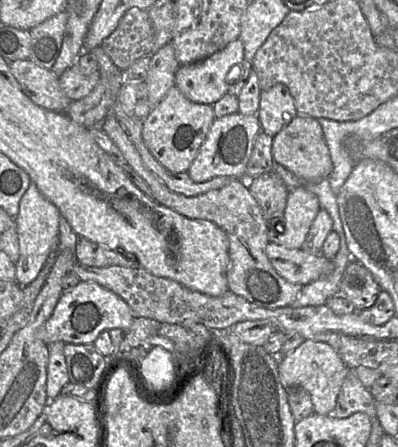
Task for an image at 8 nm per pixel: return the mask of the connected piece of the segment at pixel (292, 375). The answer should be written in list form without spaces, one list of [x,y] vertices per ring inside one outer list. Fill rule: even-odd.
[[[305,339],[292,353],[278,358],[278,372],[284,388],[301,385],[311,396],[314,413],[330,414],[349,370],[336,351],[325,342]]]

